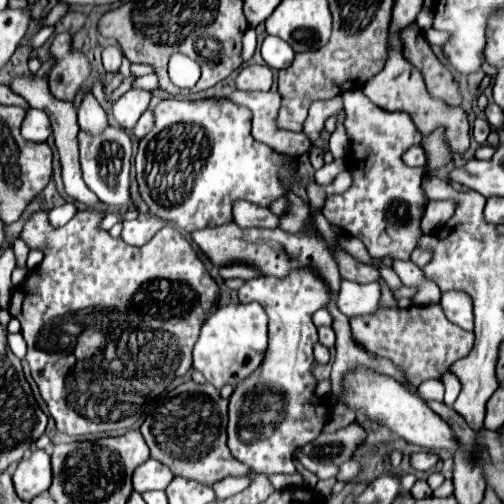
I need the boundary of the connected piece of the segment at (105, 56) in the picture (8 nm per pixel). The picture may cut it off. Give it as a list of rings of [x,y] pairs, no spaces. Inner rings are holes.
[[[118,46],[104,48],[104,52],[102,52],[102,64],[104,64],[106,72],[118,72],[120,62],[122,62],[122,52],[120,52]]]

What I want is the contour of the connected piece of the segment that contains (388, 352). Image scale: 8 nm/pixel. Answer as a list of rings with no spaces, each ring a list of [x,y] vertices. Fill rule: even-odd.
[[[412,304],[410,308],[404,310],[382,308],[378,310],[378,314],[350,318],[350,328],[354,332],[354,340],[358,340],[362,348],[398,364],[414,386],[420,386],[424,380],[430,378],[440,380],[448,364],[466,356],[473,348],[475,340],[473,331],[458,328],[444,316],[440,304],[430,304],[430,306]]]

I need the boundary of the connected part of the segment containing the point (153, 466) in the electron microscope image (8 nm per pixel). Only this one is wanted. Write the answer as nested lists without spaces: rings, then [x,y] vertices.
[[[148,458],[144,464],[140,464],[134,470],[132,484],[134,484],[134,490],[142,494],[148,490],[166,490],[166,486],[170,484],[172,478],[174,476],[170,474],[170,470],[164,464],[160,464],[154,458]]]

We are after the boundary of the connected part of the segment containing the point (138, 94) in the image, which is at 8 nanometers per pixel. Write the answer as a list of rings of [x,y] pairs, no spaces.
[[[132,88],[126,94],[122,94],[118,98],[118,102],[114,104],[114,108],[112,108],[116,124],[122,126],[124,130],[132,130],[134,124],[138,122],[138,118],[146,112],[150,100],[152,100],[150,90]]]

